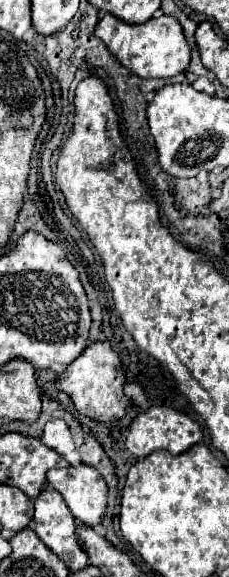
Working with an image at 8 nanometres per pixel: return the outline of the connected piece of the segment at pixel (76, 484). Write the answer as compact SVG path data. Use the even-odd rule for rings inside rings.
M81 463L81 465L69 465L67 469L51 469L51 471L47 471L47 481L55 491L59 491L63 495L67 507L81 523L91 525L91 527L101 523L101 519L105 515L105 505L107 505L107 485L105 485L101 473L93 465Z

